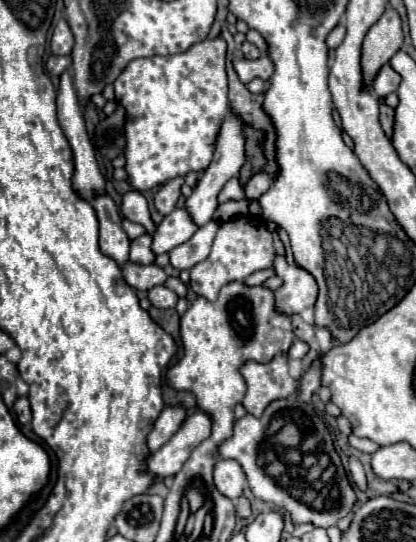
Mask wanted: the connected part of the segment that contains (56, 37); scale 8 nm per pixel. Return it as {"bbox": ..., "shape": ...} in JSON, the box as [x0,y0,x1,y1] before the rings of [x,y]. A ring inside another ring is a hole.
{"bbox":[50,19,74,55],"shape":[[[64,19],[58,21],[58,25],[54,27],[52,39],[50,39],[50,49],[54,55],[70,55],[74,47],[74,35],[68,27],[68,23]]]}

